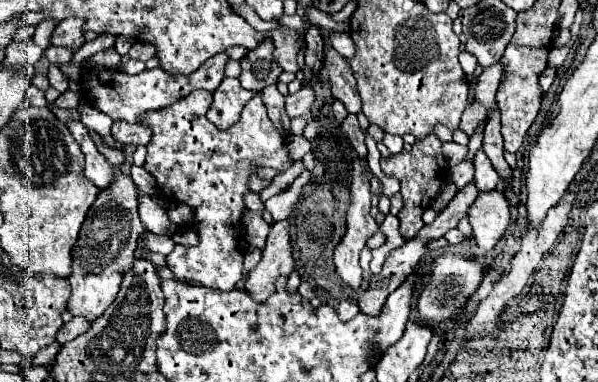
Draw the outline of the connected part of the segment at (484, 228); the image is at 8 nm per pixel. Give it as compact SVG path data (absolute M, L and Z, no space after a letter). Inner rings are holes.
M478 193L474 205L468 209L474 239L482 251L492 251L510 225L508 201L502 193Z

